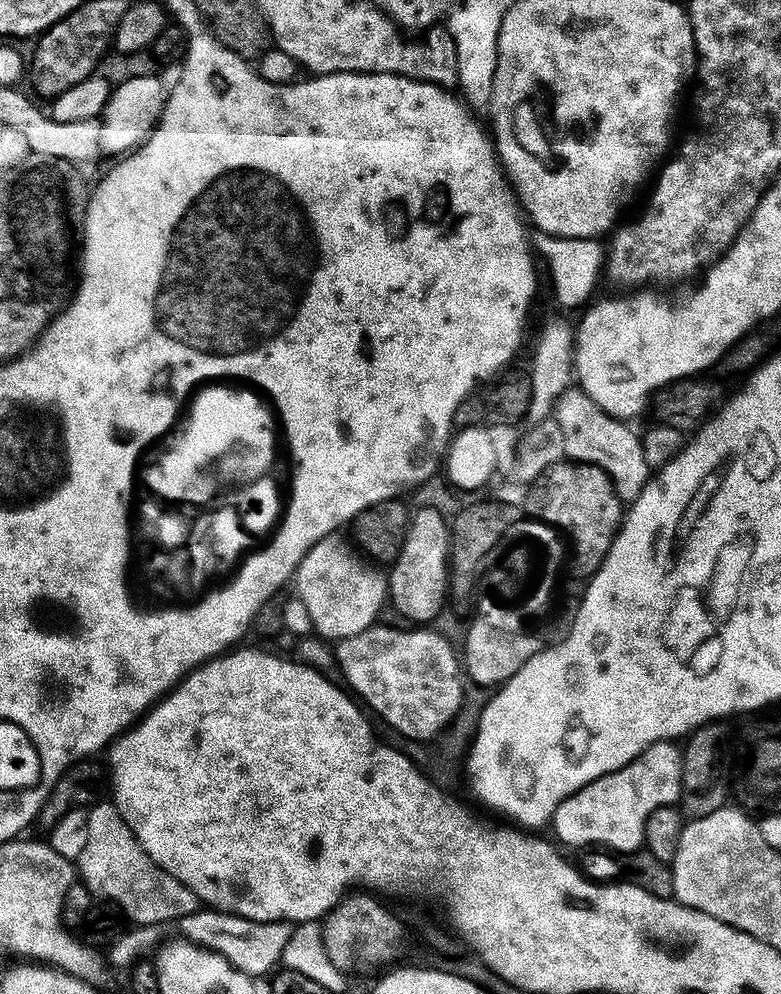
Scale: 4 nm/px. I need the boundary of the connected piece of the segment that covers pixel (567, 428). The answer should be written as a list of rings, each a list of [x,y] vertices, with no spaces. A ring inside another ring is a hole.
[[[572,386],[556,401],[555,420],[562,430],[565,457],[578,464],[593,464],[612,479],[614,490],[621,501],[631,502],[642,494],[650,478],[644,441],[635,436],[623,419],[608,416],[579,387]],[[632,472],[632,476],[630,475]]]

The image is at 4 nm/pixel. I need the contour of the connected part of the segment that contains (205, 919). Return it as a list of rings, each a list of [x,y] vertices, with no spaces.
[[[201,910],[184,916],[178,921],[178,928],[183,939],[216,952],[229,960],[235,968],[253,978],[261,978],[260,976],[266,975],[275,964],[279,965],[283,961],[286,944],[290,942],[294,931],[293,925],[286,920],[254,922],[229,912],[215,910]]]

